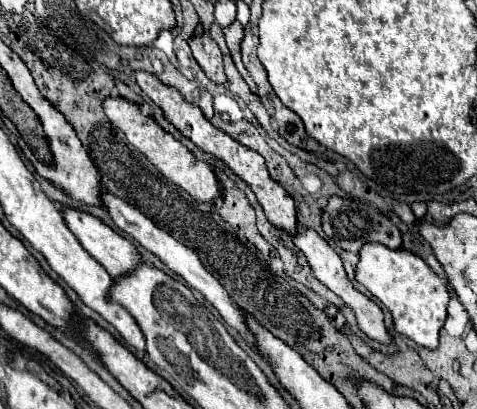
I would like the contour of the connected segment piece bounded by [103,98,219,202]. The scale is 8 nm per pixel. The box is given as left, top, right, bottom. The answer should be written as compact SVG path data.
M107 98L103 102L105 116L125 132L127 140L173 184L181 186L189 196L193 196L197 202L211 202L219 196L219 182L215 178L215 172L209 164L197 160L187 146L183 146L179 140L175 140L169 132L159 128L151 116L143 116L139 112L139 106L135 102L129 102L125 98Z

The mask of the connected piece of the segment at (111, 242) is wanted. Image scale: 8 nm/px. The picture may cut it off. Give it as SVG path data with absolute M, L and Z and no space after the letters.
M63 206L61 208L63 212L63 218L65 218L65 224L67 228L75 234L75 238L79 238L81 246L113 276L121 276L129 270L133 270L139 262L141 262L141 256L137 252L137 248L133 246L133 242L129 242L127 238L119 236L115 230L111 230L103 220L99 220L97 216L89 214L89 212L81 212L81 210L75 210L75 208L69 208L69 206Z

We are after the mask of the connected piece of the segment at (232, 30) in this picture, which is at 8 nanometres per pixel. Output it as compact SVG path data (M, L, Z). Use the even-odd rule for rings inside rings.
M235 20L233 24L229 24L229 26L225 28L225 40L227 40L229 52L231 52L231 58L233 58L235 66L237 66L237 70L239 70L239 72L241 72L241 76L247 80L249 88L255 92L255 84L253 84L253 80L249 78L249 74L247 74L247 70L245 70L243 62L241 62L241 52L239 52L239 44L241 44L241 38L243 38L243 26L241 26L241 24Z

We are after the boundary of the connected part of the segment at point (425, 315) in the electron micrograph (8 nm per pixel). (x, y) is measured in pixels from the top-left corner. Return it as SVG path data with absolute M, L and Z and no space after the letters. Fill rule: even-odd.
M365 244L361 250L359 250L359 264L355 268L357 272L357 282L363 284L377 300L383 302L383 306L391 312L393 316L393 326L395 326L395 332L407 336L409 340L413 340L415 344L419 346L425 346L425 348L437 348L439 346L439 330L443 328L445 324L445 318L447 318L447 304L449 304L449 288L447 288L447 282L441 280L427 264L423 258L419 258L417 254L413 252L407 252L407 250L391 250L383 244Z

